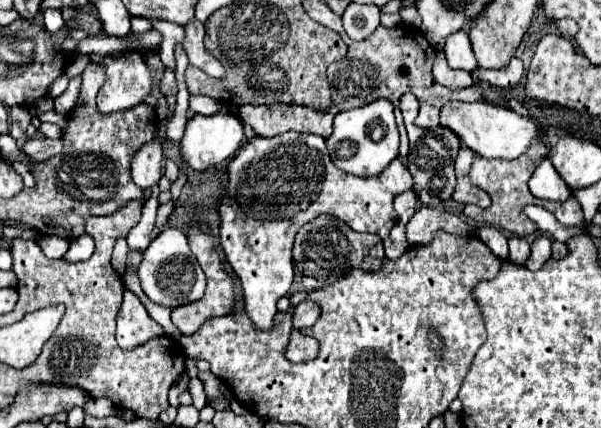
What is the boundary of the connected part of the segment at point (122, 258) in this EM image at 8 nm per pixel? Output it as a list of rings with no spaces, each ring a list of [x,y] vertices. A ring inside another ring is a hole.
[[[121,238],[117,244],[115,244],[115,250],[113,250],[113,258],[111,258],[111,264],[113,268],[123,274],[125,272],[125,262],[127,262],[127,242]]]

